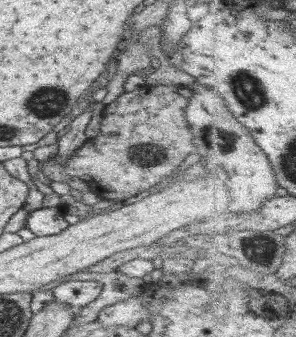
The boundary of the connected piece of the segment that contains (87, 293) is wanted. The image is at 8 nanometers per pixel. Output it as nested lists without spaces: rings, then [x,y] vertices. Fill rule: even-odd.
[[[86,280],[86,282],[58,282],[51,285],[49,289],[58,304],[68,304],[71,309],[79,311],[100,295],[102,286]]]

